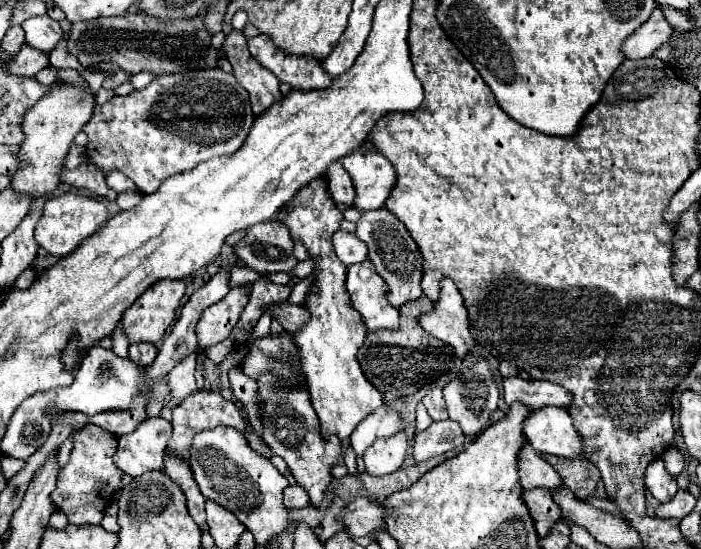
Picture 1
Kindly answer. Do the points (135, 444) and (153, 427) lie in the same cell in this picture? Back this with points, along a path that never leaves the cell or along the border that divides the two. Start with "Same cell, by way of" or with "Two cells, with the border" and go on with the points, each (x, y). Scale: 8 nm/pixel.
Same cell, by way of (137, 448)

